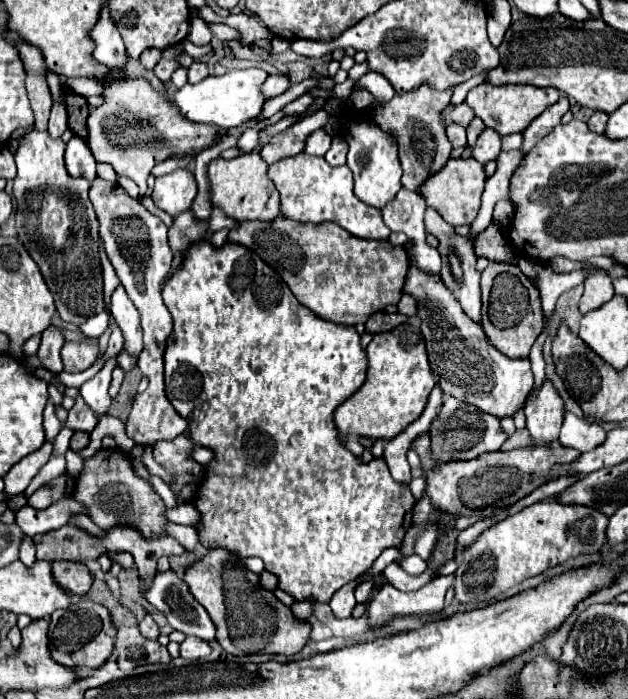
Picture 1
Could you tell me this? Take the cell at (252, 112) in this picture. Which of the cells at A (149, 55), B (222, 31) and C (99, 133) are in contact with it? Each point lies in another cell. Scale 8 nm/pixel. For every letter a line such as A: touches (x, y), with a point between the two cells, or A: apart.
A: apart
B: apart
C: touches (190, 119)

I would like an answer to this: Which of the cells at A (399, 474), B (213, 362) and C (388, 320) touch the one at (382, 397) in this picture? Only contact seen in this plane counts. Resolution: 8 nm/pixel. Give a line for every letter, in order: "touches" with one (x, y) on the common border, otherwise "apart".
A: touches (416, 418)
B: touches (352, 394)
C: touches (392, 328)

